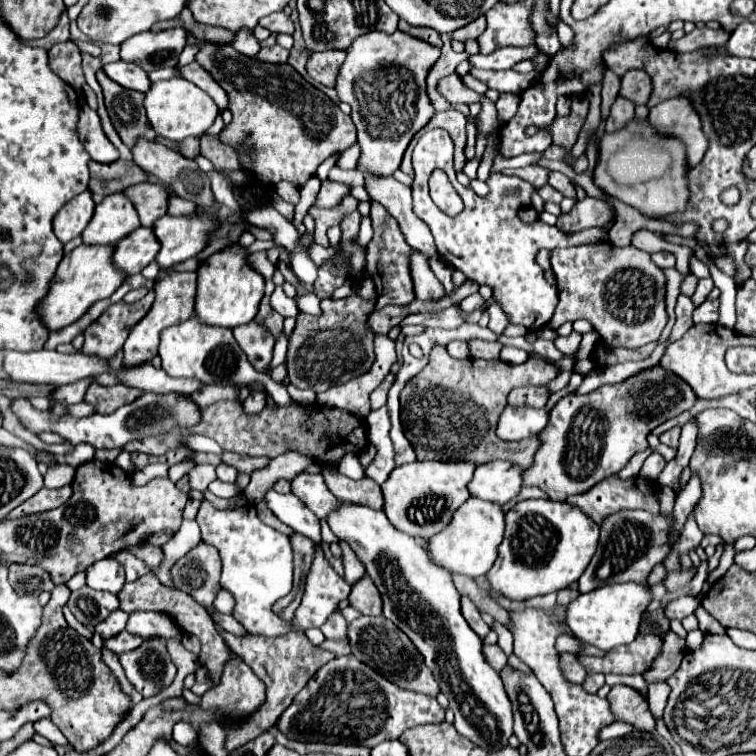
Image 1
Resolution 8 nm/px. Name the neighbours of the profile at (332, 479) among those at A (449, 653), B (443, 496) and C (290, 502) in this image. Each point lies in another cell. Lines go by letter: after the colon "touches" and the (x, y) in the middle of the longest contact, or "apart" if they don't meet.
A: touches (362, 504)
B: touches (382, 497)
C: apart

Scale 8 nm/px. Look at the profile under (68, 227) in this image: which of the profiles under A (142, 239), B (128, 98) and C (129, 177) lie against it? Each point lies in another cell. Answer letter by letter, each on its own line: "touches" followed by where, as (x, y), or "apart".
A: apart
B: apart
C: touches (91, 196)

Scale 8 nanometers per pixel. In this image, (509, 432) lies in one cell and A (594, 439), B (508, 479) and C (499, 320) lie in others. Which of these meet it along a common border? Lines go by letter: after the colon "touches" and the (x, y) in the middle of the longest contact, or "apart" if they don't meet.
A: touches (545, 425)
B: apart
C: apart

